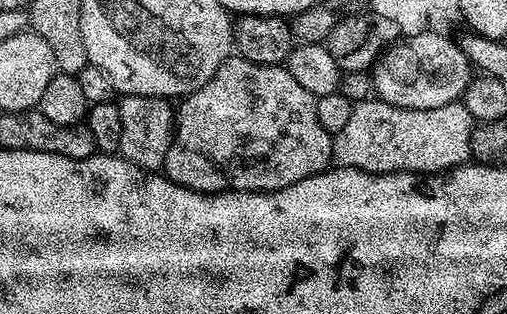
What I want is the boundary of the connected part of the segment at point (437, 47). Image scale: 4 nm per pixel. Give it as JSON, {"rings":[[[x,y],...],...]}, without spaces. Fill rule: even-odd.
{"rings":[[[442,31],[424,32],[407,36],[389,46],[372,66],[373,92],[377,100],[387,101],[401,109],[435,109],[458,101],[472,80],[472,66],[463,55],[461,46],[455,40],[449,41],[444,34]]]}

